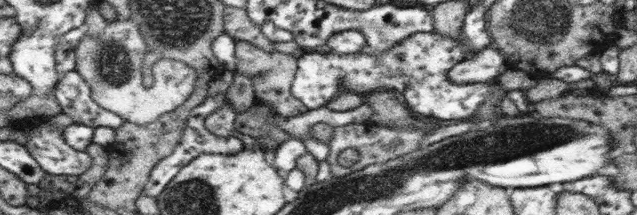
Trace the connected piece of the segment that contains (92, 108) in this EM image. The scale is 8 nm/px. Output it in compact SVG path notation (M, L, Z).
M77 71L61 75L53 92L74 124L91 127L111 127L116 130L125 126L124 120L115 113L102 109L91 96L90 86Z

